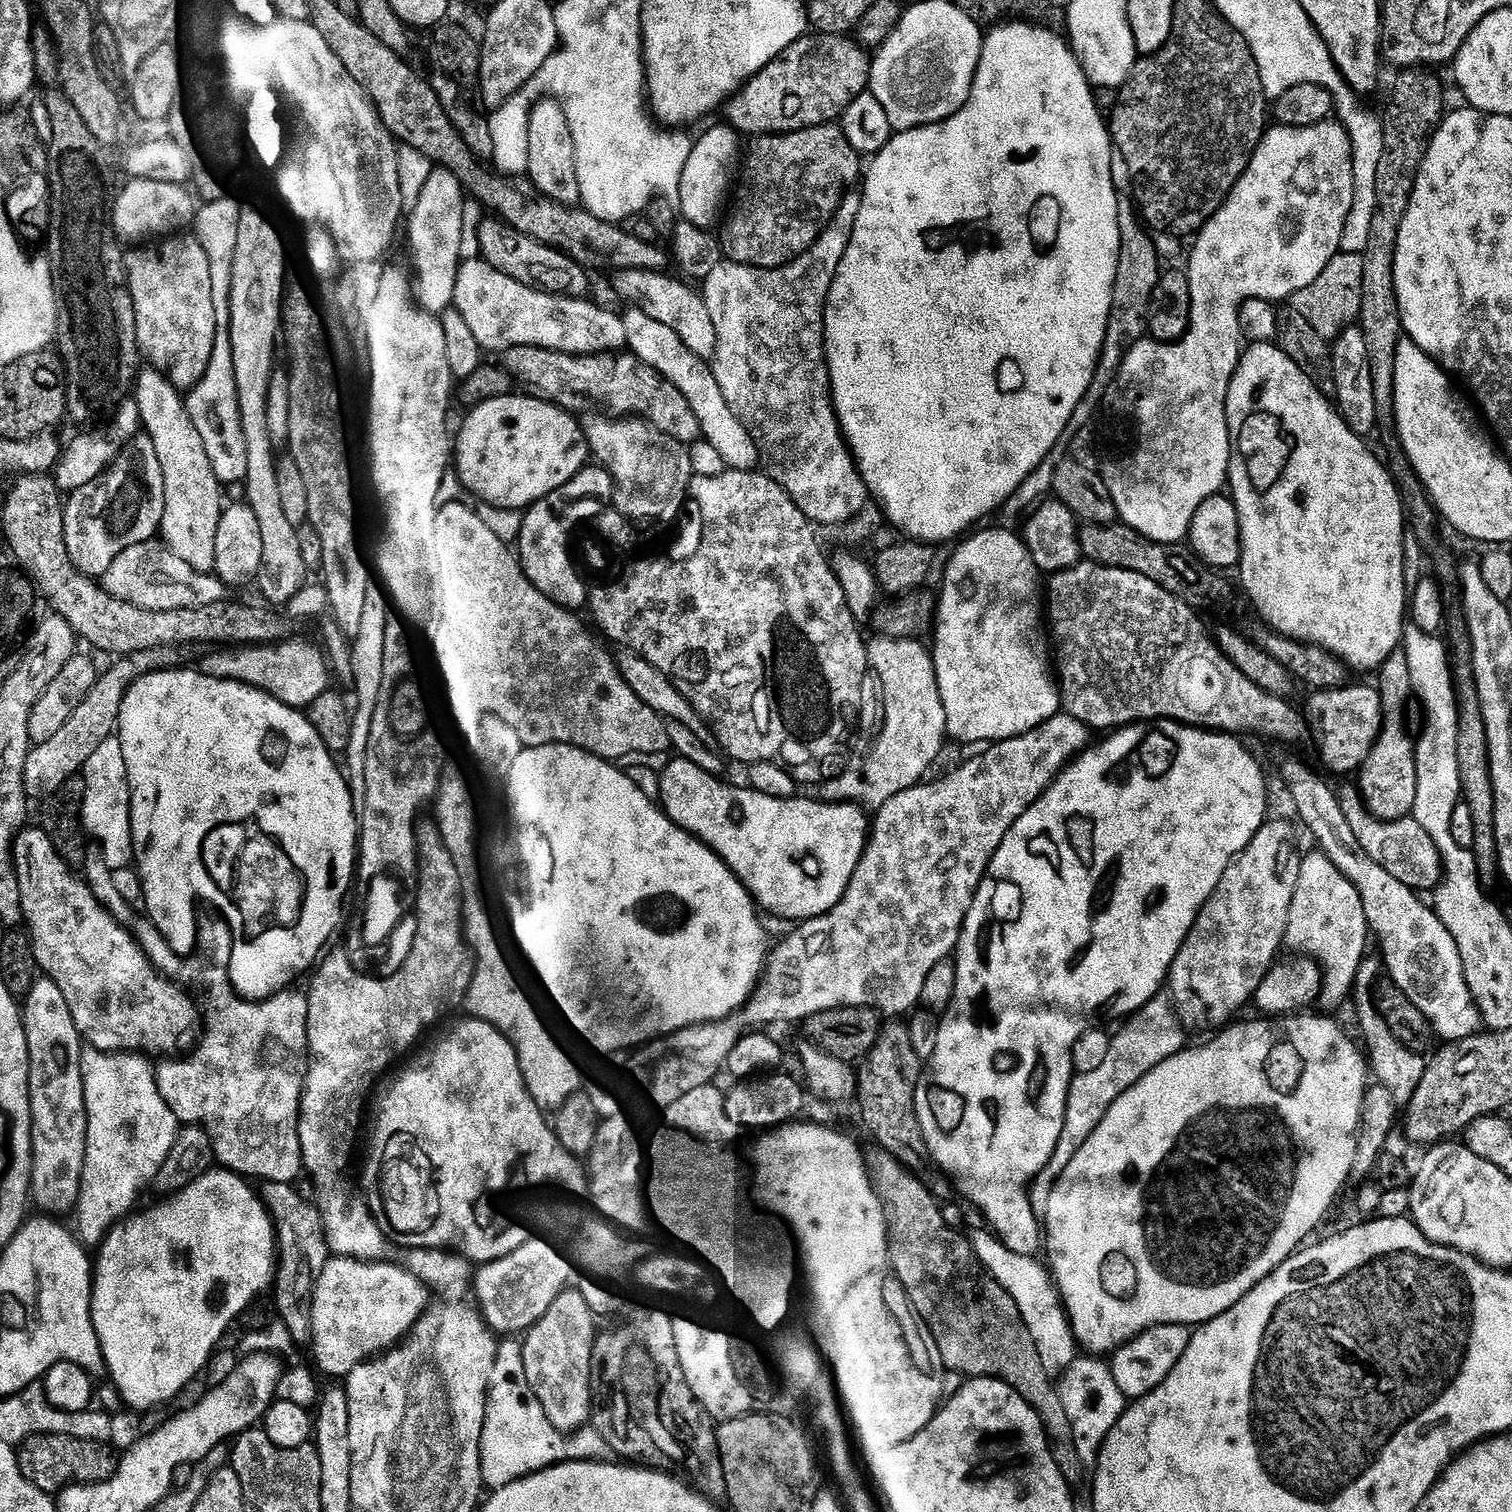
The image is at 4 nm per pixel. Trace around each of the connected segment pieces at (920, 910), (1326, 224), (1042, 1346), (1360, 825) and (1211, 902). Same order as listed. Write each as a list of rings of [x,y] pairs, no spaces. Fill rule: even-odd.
[[[1057,714],[1051,716],[1049,720],[1045,720],[1043,724],[1040,725],[1038,730],[1033,730],[1022,734],[1021,736],[1010,736],[1004,739],[1001,739],[999,742],[993,743],[991,746],[985,747],[984,752],[981,756],[976,756],[973,760],[968,760],[965,762],[961,768],[956,768],[953,770],[949,776],[944,776],[941,780],[936,780],[933,784],[928,784],[929,782],[921,782],[915,784],[910,790],[902,790],[902,794],[894,794],[894,798],[890,798],[890,802],[886,802],[878,809],[875,813],[874,819],[870,824],[870,835],[868,838],[868,843],[864,846],[864,853],[862,858],[858,862],[858,866],[854,870],[854,878],[850,878],[850,886],[846,890],[846,894],[837,902],[834,907],[832,907],[826,914],[821,916],[816,916],[813,920],[803,921],[799,925],[800,928],[797,932],[792,932],[780,945],[775,945],[771,951],[776,955],[776,960],[804,960],[804,980],[800,980],[800,964],[792,964],[792,968],[788,968],[788,964],[780,964],[780,968],[772,968],[772,1026],[779,1025],[783,1020],[796,1020],[796,1022],[803,1022],[807,1016],[813,1016],[818,1014],[822,1010],[830,1010],[831,1008],[874,1008],[879,1010],[881,1013],[887,1014],[889,1012],[889,1017],[900,1018],[903,1012],[908,1012],[912,1007],[917,1007],[920,1004],[920,995],[922,994],[922,985],[926,983],[926,978],[930,974],[930,970],[934,970],[934,966],[938,966],[938,962],[949,959],[956,951],[956,945],[960,942],[960,935],[964,929],[964,923],[966,922],[966,914],[970,910],[970,906],[974,902],[976,897],[976,892],[980,889],[980,883],[984,881],[984,875],[988,872],[988,867],[990,862],[994,858],[994,854],[998,850],[998,846],[1002,846],[1002,838],[1006,838],[1006,834],[1014,826],[1014,822],[1019,818],[1019,816],[1026,811],[1027,808],[1035,802],[1039,796],[1043,793],[1044,789],[1052,783],[1054,777],[1057,775],[1058,769],[1061,767],[1060,764],[1060,752],[1064,756],[1071,757],[1073,754],[1079,753],[1081,749],[1085,747],[1084,744],[1084,732],[1086,733],[1085,725],[1081,724],[1079,720],[1073,720],[1071,716],[1067,714]]]
[[[1329,118],[1323,120],[1321,124],[1307,124],[1301,128],[1291,126],[1269,127],[1260,139],[1260,144],[1256,147],[1255,154],[1250,158],[1242,178],[1238,178],[1236,185],[1232,187],[1232,192],[1224,200],[1224,205],[1218,212],[1205,222],[1195,237],[1196,245],[1192,248],[1192,257],[1188,260],[1186,271],[1189,278],[1189,284],[1228,284],[1228,292],[1262,292],[1265,297],[1272,302],[1278,300],[1287,301],[1298,290],[1310,286],[1322,270],[1341,251],[1340,243],[1343,238],[1343,228],[1346,226],[1347,216],[1351,212],[1351,206],[1354,202],[1354,162],[1352,161],[1352,142],[1344,125],[1335,119]]]
[[[1008,1258],[1004,1269],[998,1272],[1004,1289],[1012,1294],[1018,1302],[1026,1326],[1030,1330],[1030,1338],[1034,1338],[1034,1346],[1038,1346],[1038,1354],[1042,1358],[1042,1366],[1050,1374],[1063,1374],[1078,1357],[1076,1336],[1072,1333],[1072,1323],[1064,1310],[1064,1301],[1056,1291],[1055,1283],[1049,1269],[1036,1258]]]
[[[1356,799],[1344,800],[1340,804],[1344,811],[1344,820],[1348,823],[1348,828],[1352,831],[1355,847],[1363,855],[1369,856],[1382,870],[1387,870],[1398,878],[1413,892],[1417,894],[1431,893],[1440,887],[1442,879],[1442,861],[1440,852],[1437,850],[1429,834],[1422,830],[1418,822],[1411,818],[1402,820],[1379,820],[1373,816],[1364,806]]]
[[[1275,818],[1269,819],[1260,827],[1258,834],[1254,834],[1244,851],[1233,860],[1222,882],[1218,882],[1214,894],[1204,903],[1204,909],[1196,915],[1194,926],[1186,942],[1182,942],[1172,963],[1172,970],[1166,977],[1170,988],[1172,984],[1171,1003],[1181,1021],[1189,1025],[1224,1026],[1229,1023],[1228,1016],[1234,1015],[1247,1000],[1249,1003],[1255,997],[1258,986],[1277,959],[1276,951],[1284,944],[1288,910],[1298,882],[1300,862],[1301,857],[1296,856],[1296,848],[1292,845],[1291,826],[1286,821]]]

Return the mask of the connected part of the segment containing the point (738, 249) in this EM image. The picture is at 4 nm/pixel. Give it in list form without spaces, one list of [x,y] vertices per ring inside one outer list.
[[[835,123],[819,124],[813,128],[803,128],[797,132],[781,132],[779,134],[760,134],[755,137],[752,149],[748,152],[748,161],[744,164],[744,181],[736,188],[736,205],[732,208],[732,213],[728,216],[728,225],[724,228],[724,236],[728,239],[728,252],[738,264],[752,264],[755,268],[781,268],[783,264],[790,264],[798,256],[804,255],[808,249],[816,245],[817,240],[823,235],[824,229],[832,222],[832,217],[840,209],[841,202],[844,201],[848,188],[852,183],[859,181],[862,176],[862,164],[860,168],[861,153],[850,146],[846,138],[843,127]]]

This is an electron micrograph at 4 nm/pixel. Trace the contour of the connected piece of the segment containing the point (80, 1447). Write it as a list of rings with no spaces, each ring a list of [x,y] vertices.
[[[61,1434],[31,1435],[18,1448],[20,1469],[27,1480],[43,1492],[54,1494],[69,1485],[96,1484],[108,1480],[116,1472],[117,1457],[112,1457],[111,1447],[94,1441],[84,1441]]]

